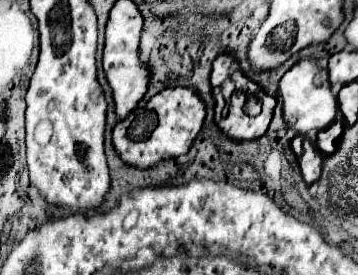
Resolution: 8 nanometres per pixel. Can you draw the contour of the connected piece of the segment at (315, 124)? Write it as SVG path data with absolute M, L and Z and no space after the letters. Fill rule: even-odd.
M302 59L290 71L286 71L284 77L278 83L278 95L284 101L284 105L282 105L284 123L296 135L314 137L324 127L330 127L334 117L336 117L336 113L338 113L338 101L332 95L328 75L326 75L324 69L318 69L314 59Z

